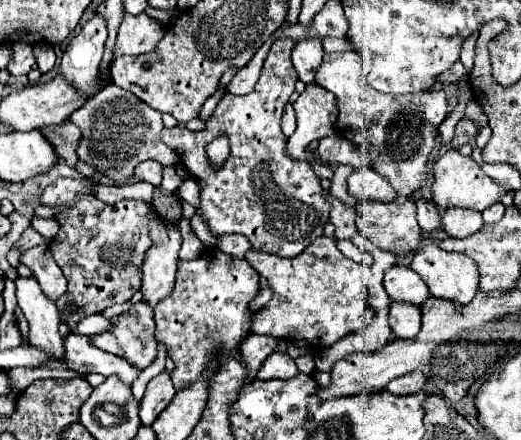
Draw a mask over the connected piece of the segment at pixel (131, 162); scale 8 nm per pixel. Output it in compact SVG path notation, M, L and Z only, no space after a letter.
M108 84L96 96L88 98L84 106L70 116L70 122L76 124L82 132L76 150L78 160L94 166L114 184L130 182L132 168L144 160L158 160L162 166L176 166L178 162L178 154L160 138L160 130L164 128L162 114L116 84Z

